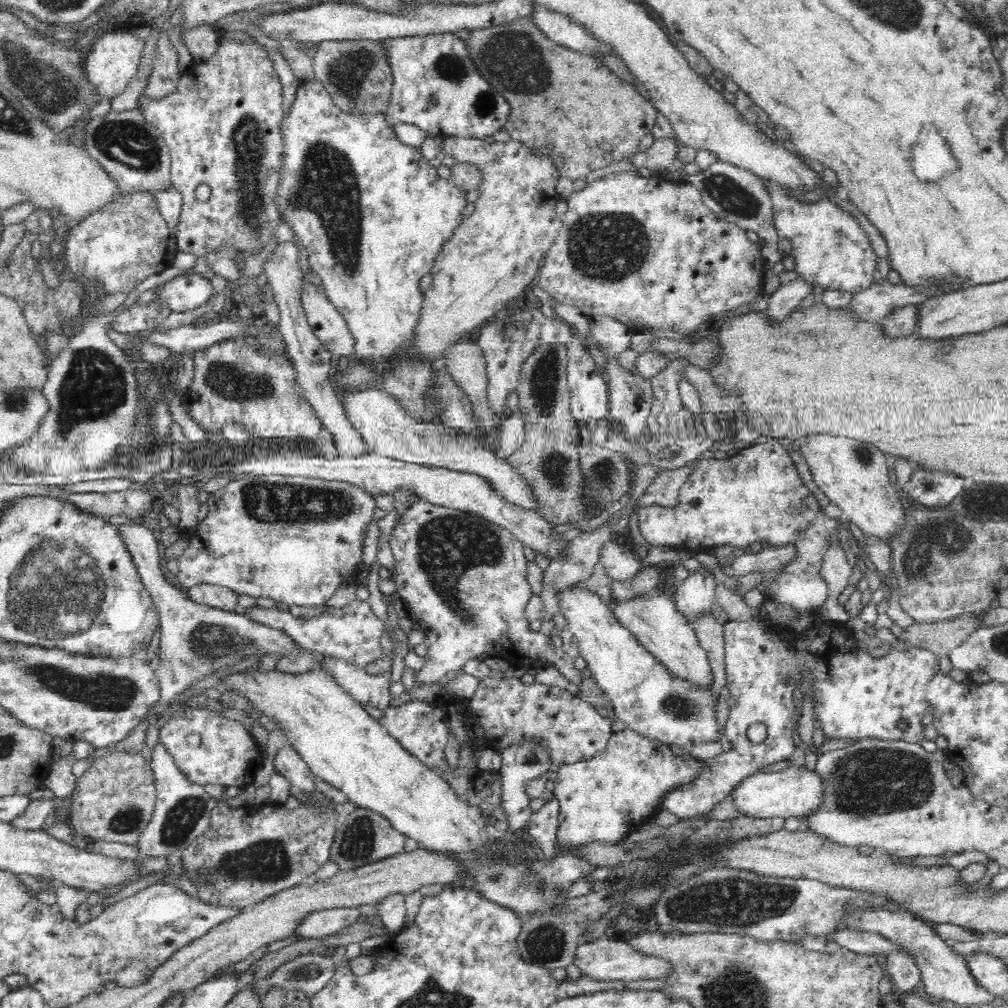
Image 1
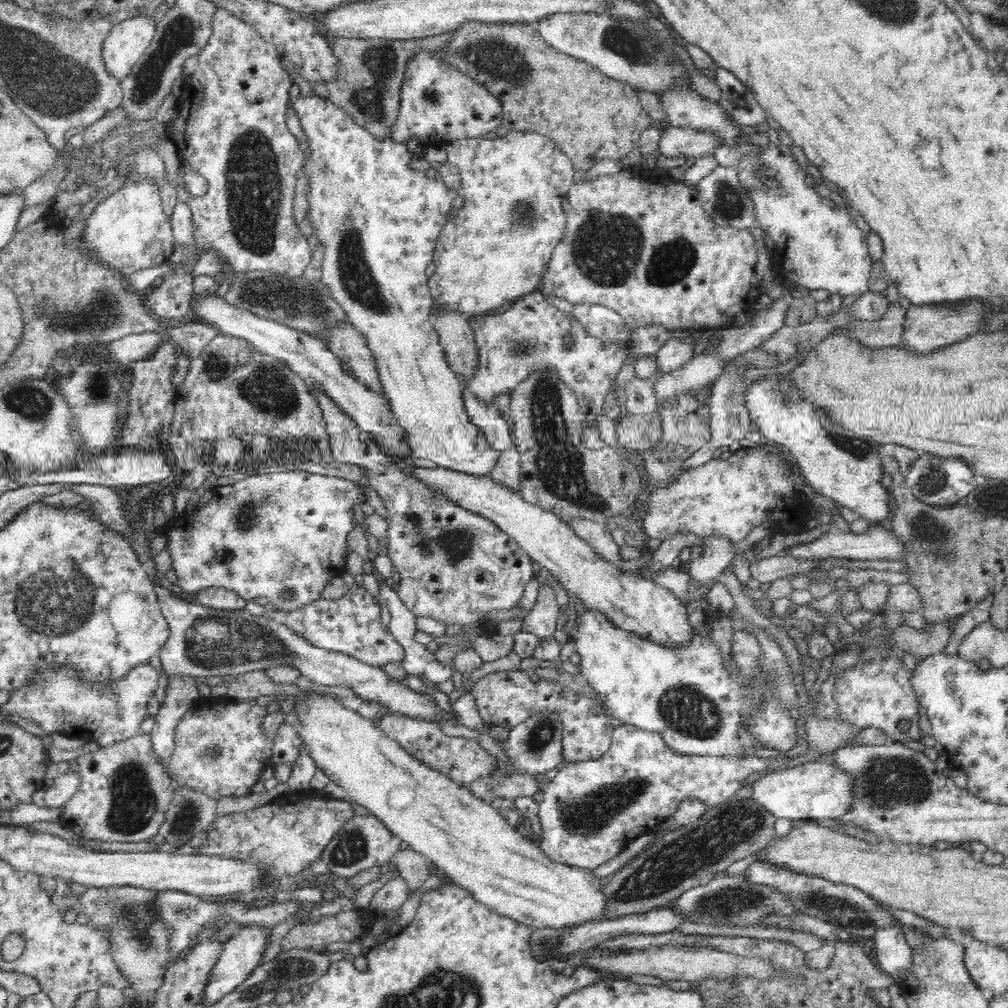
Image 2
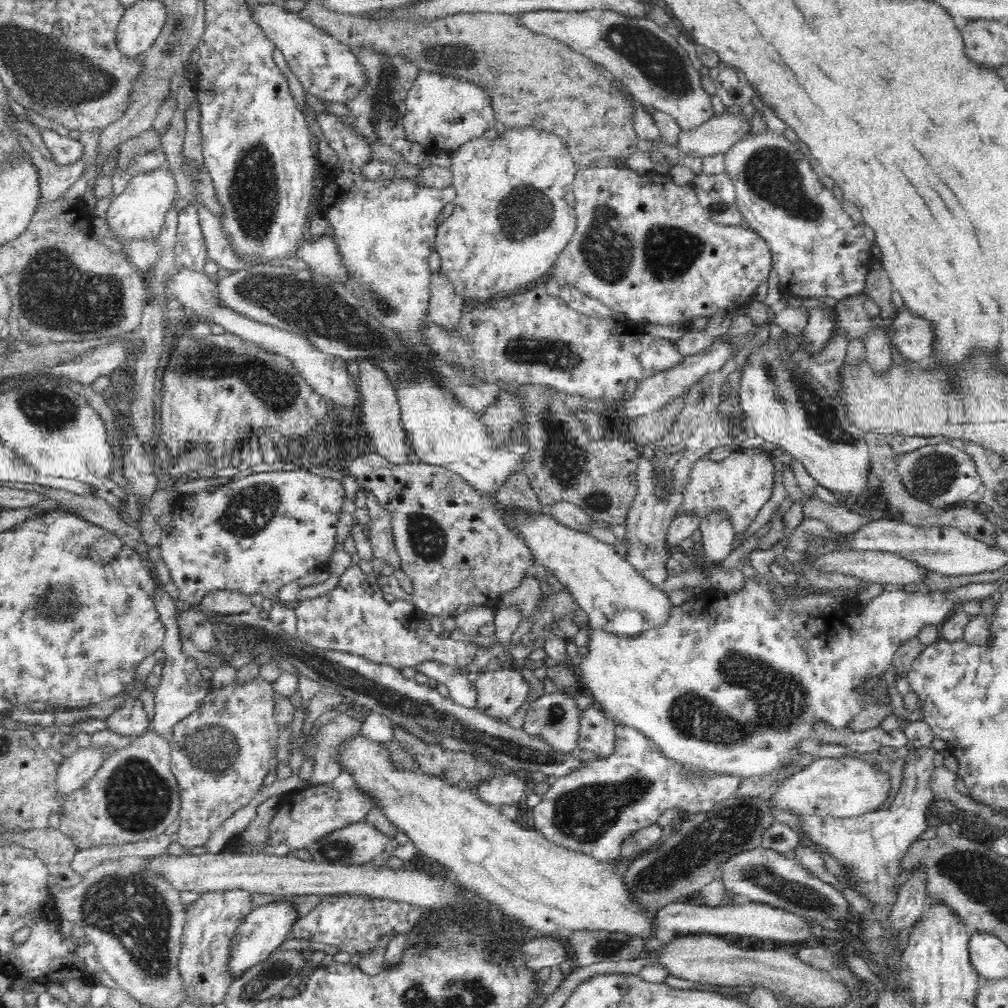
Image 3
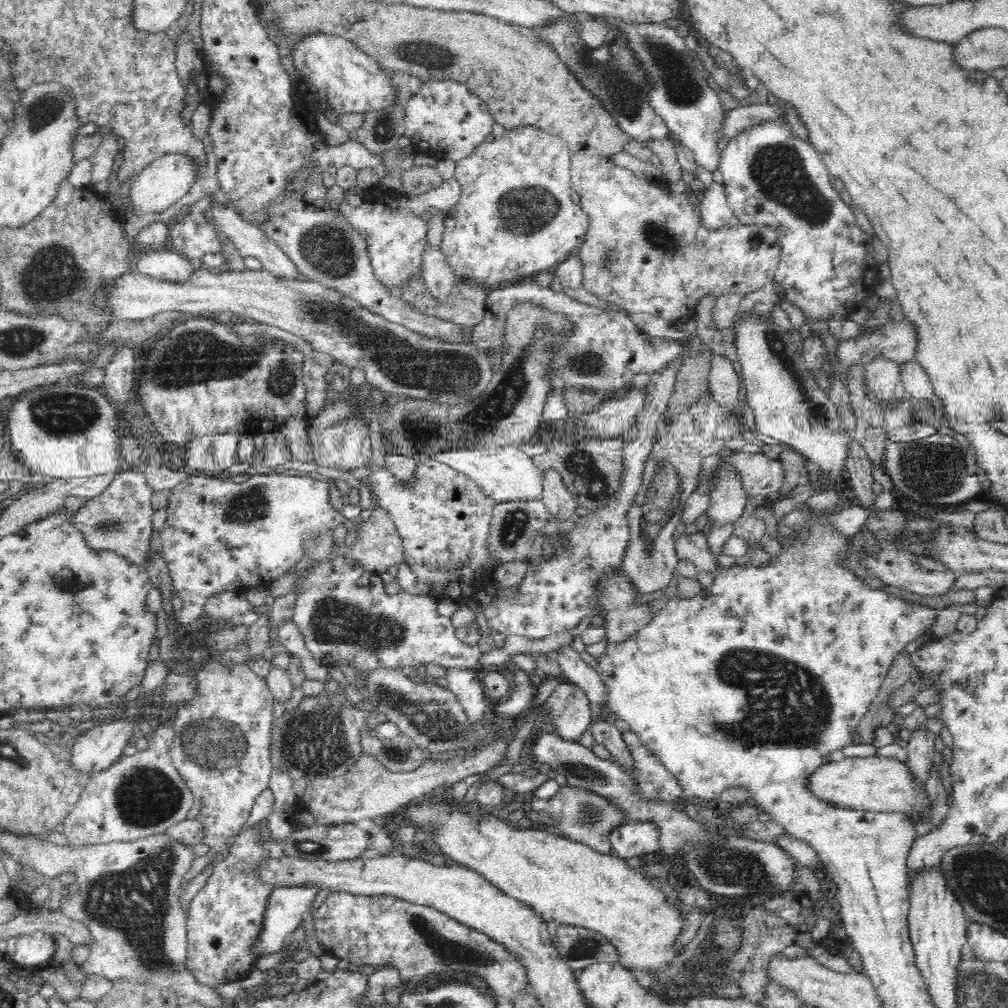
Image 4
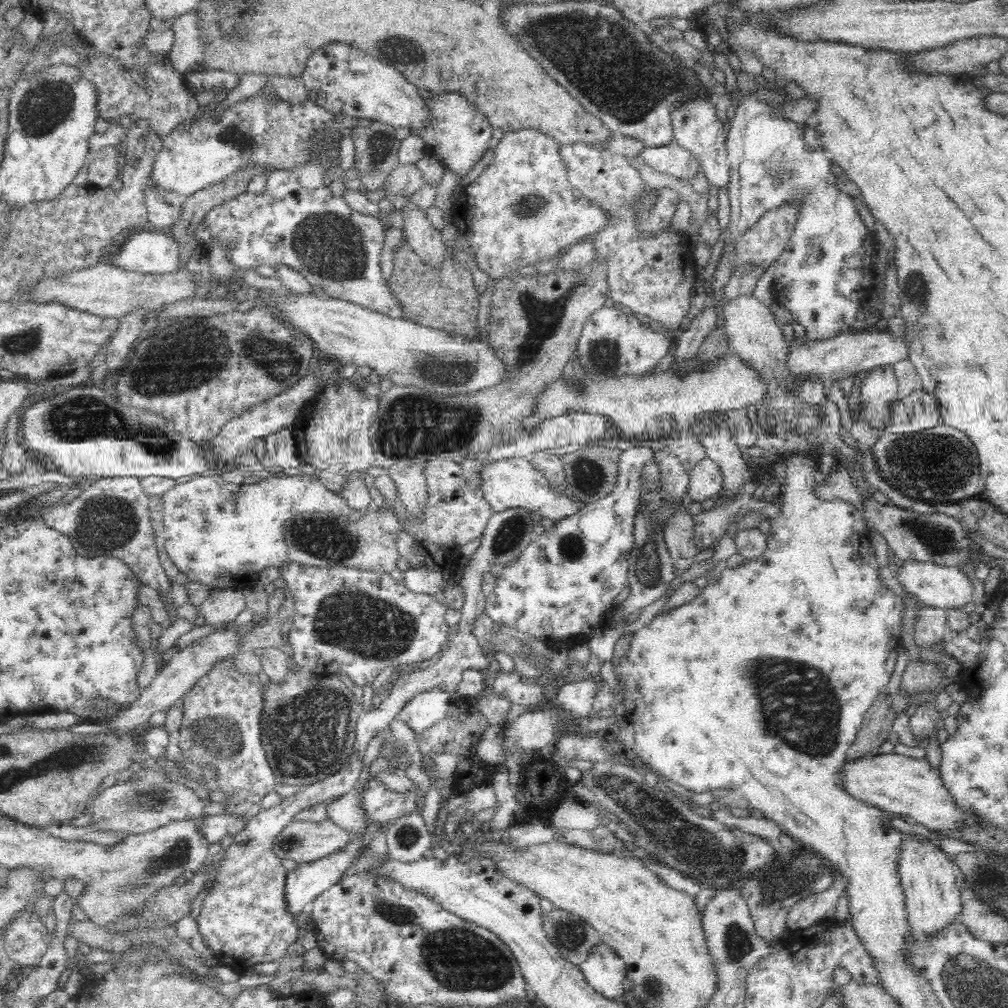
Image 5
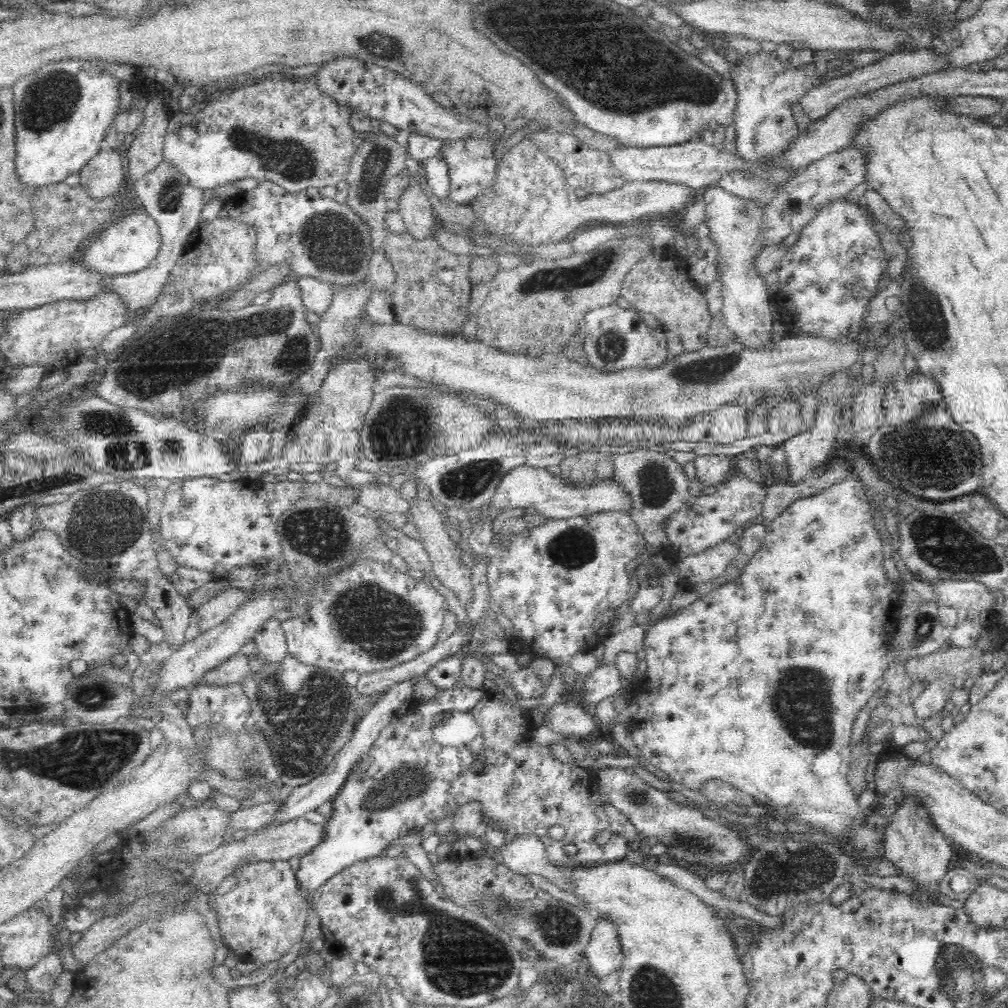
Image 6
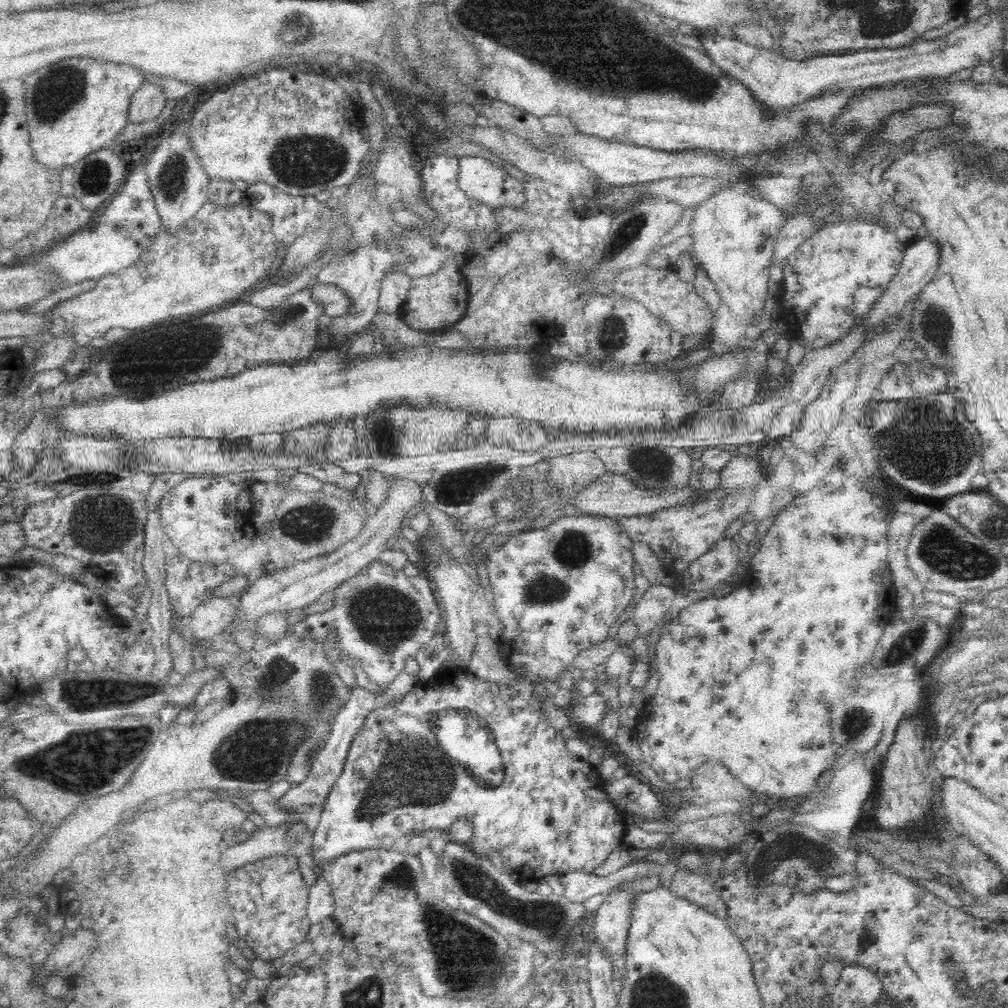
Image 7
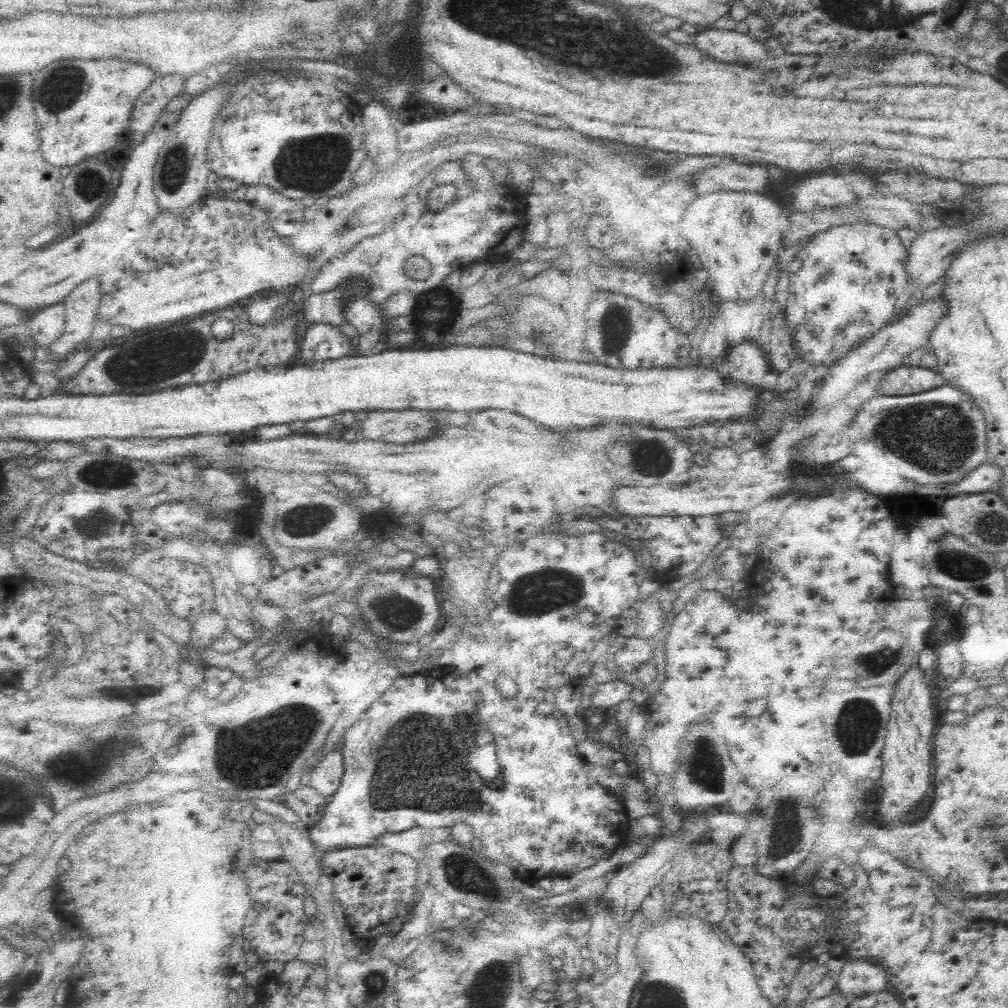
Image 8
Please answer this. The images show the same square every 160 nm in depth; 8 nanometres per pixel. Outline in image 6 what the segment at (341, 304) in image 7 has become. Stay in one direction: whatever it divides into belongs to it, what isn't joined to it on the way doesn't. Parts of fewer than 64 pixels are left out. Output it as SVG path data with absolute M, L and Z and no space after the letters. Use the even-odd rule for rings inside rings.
M295 276L294 280L303 291L303 302L313 318L321 318L328 312L335 298L335 290L330 283L312 277Z

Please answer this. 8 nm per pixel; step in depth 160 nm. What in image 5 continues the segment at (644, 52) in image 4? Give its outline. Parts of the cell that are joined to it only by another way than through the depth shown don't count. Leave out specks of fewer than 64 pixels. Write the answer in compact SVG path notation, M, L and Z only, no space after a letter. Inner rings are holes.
M694 98L672 112L672 125L674 125L674 143L694 153L702 161L704 175L716 188L726 188L730 184L732 167L728 158L726 132L722 130L721 121L717 118L715 105L712 99Z

